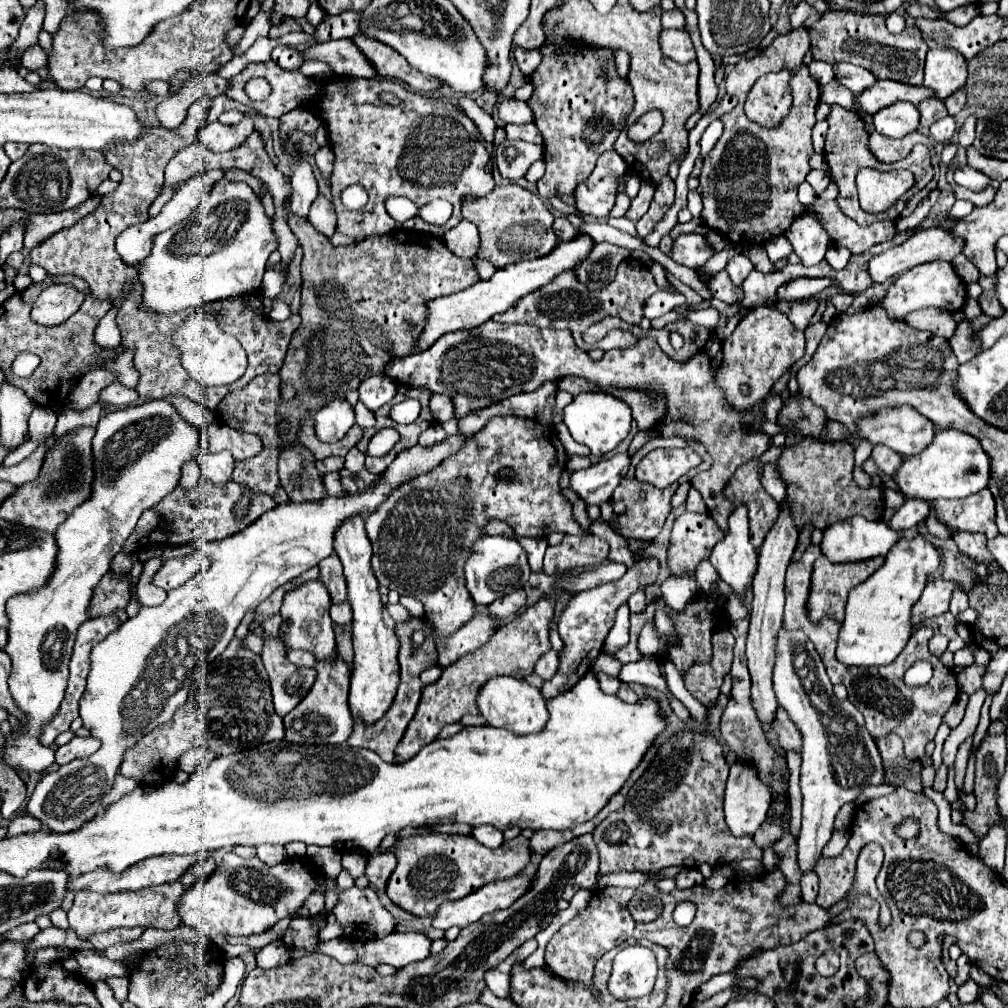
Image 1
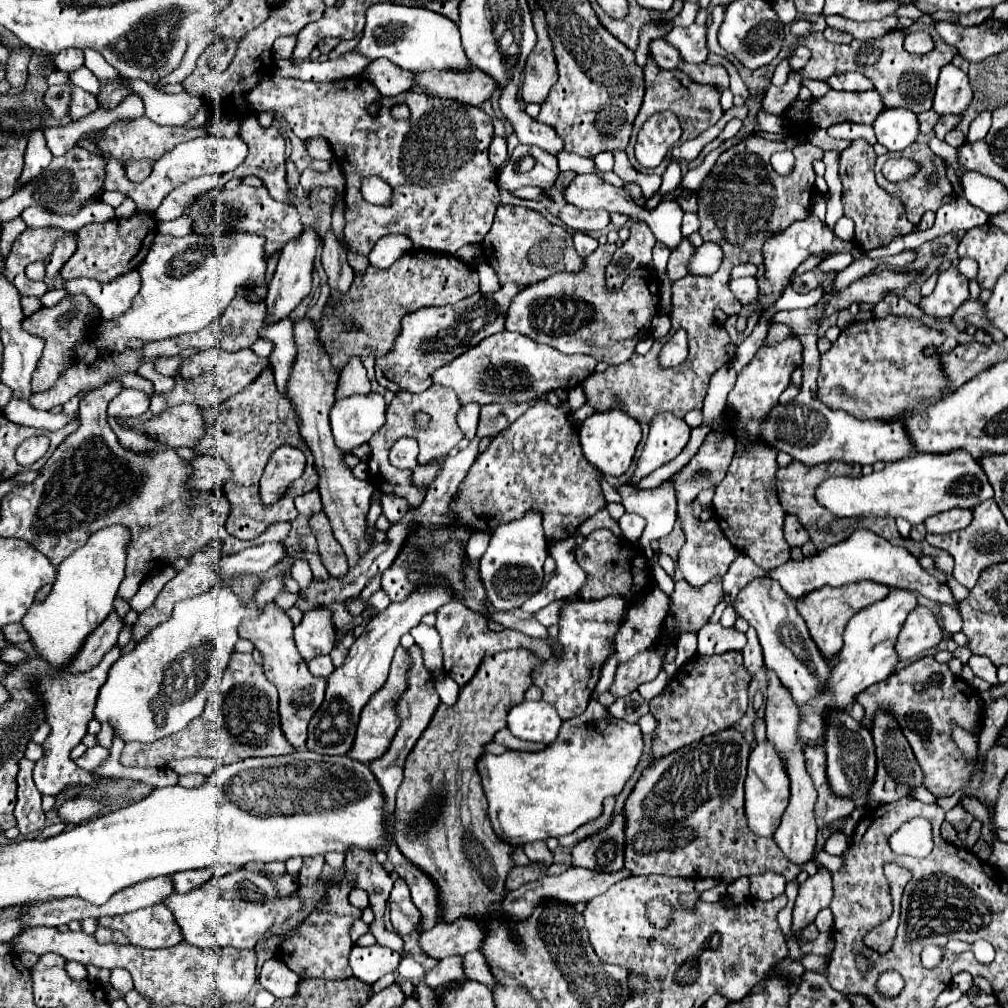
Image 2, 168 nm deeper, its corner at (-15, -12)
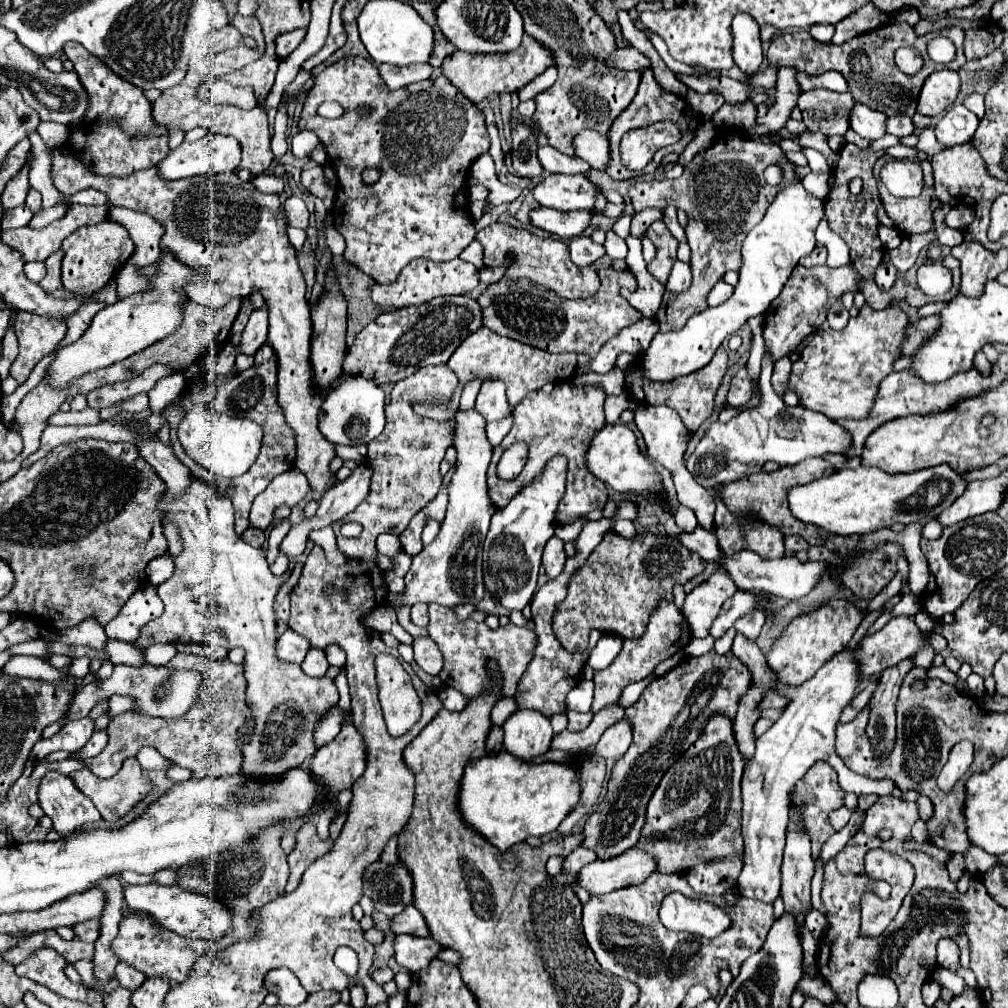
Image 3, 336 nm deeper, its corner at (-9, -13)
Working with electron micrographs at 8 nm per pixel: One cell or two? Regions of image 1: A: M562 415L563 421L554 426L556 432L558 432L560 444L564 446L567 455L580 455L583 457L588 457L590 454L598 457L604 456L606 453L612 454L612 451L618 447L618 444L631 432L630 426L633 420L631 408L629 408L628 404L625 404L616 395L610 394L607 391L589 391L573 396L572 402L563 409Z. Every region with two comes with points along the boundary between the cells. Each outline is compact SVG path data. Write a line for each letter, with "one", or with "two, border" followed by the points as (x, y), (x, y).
A: two, border (563, 421), (570, 435), (577, 442), (583, 443), (591, 453)

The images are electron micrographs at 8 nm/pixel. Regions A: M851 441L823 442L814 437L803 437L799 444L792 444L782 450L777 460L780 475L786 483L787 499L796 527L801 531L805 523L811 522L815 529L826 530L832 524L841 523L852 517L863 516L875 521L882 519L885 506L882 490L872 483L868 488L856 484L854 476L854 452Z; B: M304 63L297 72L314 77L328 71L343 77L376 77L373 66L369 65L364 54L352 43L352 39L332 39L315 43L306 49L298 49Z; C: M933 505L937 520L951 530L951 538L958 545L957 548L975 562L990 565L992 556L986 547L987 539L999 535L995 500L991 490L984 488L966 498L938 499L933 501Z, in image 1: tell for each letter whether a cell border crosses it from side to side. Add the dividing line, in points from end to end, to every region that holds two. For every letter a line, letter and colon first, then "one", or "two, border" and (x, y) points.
A: one
B: two, border (305, 61), (320, 60), (330, 69)
C: two, border (951, 530), (958, 528), (977, 531), (983, 533), (987, 538)

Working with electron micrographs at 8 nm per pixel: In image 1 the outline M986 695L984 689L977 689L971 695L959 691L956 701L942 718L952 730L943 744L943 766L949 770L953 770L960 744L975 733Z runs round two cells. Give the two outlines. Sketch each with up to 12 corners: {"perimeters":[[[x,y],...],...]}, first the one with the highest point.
{"perimeters":[[[987,692],[969,695],[964,719],[943,744],[943,766],[953,770],[960,744],[975,733]],[[959,691],[942,721],[951,730],[964,719],[969,697]]]}

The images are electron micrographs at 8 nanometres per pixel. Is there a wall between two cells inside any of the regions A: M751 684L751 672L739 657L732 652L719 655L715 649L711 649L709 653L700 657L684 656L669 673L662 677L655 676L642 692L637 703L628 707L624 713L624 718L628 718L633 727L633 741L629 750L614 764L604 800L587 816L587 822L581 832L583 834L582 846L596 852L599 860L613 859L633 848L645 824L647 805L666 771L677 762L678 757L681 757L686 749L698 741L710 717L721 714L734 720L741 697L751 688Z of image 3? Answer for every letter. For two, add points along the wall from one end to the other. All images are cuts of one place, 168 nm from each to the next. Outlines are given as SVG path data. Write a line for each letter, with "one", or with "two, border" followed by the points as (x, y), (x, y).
A: one

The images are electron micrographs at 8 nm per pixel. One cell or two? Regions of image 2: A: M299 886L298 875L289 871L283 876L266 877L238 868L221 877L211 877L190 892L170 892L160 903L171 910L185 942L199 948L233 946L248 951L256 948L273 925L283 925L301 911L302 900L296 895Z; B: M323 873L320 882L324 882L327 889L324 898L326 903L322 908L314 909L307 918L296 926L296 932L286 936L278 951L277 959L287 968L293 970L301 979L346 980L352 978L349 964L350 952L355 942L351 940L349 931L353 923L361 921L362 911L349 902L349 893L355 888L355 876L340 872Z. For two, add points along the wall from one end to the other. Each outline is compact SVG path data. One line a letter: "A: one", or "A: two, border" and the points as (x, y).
A: two, border (267, 878), (273, 883), (275, 895), (278, 898), (282, 898), (292, 892), (295, 893)
B: one

